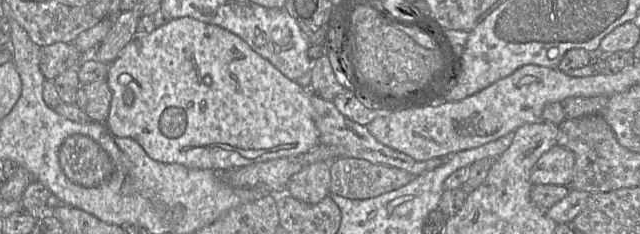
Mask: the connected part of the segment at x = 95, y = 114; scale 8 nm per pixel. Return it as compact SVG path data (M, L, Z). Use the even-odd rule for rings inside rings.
M106 80L80 85L75 104L91 121L104 123L109 115L112 93Z

